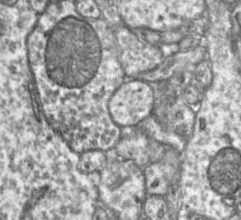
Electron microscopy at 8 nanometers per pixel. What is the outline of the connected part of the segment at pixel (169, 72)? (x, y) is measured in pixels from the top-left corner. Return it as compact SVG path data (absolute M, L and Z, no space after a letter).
M204 43L187 51L178 51L165 56L159 66L140 74L138 79L148 83L168 81L174 74L186 69L193 69L194 74L194 68L203 60L207 60L207 49Z

